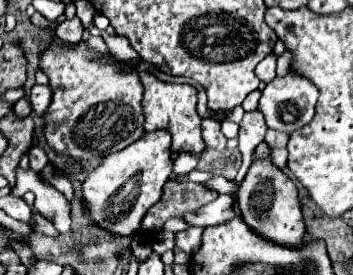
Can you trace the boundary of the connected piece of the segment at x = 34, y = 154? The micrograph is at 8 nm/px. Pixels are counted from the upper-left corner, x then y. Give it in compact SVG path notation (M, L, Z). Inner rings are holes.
M34 146L29 150L29 165L32 170L41 172L48 163L48 157L42 148Z

